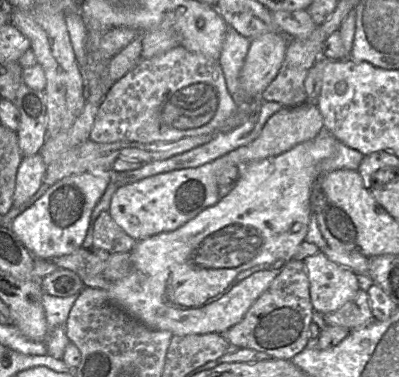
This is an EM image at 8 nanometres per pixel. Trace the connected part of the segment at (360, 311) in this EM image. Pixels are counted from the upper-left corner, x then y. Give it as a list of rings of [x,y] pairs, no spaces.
[[[364,289],[338,310],[324,314],[326,326],[341,326],[350,331],[364,328],[375,321],[371,311],[369,297]]]

